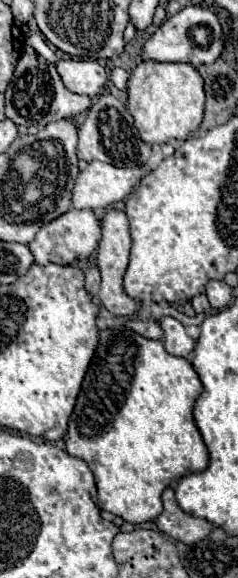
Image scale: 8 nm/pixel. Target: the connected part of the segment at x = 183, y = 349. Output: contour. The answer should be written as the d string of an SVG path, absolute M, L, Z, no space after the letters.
M166 316L166 318L160 320L160 328L164 332L166 352L170 352L172 356L188 358L190 352L194 350L194 340L184 332L184 326L178 320Z

